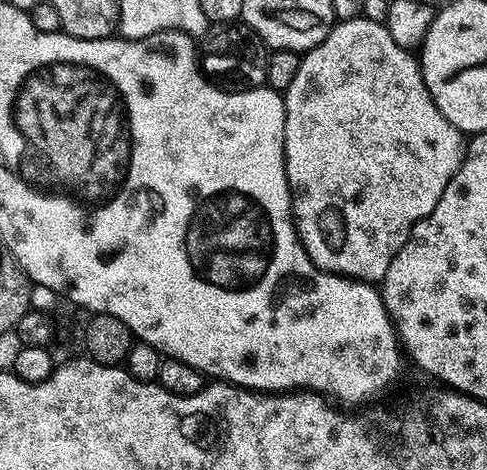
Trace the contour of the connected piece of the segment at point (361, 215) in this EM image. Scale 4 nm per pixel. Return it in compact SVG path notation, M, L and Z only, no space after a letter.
M367 18L336 21L329 36L299 59L297 77L283 94L285 168L292 192L295 229L313 264L368 284L382 283L393 256L401 252L413 228L441 200L445 184L463 162L465 135L433 104L418 57L389 36L384 23Z

